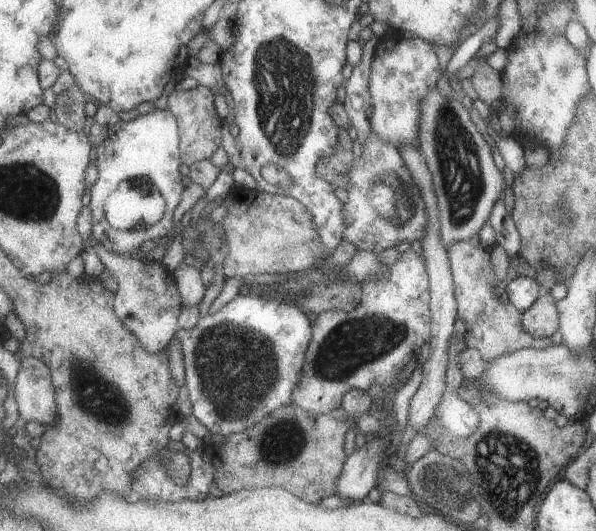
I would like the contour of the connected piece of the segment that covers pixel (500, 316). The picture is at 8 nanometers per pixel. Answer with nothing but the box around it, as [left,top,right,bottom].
[446,240,555,361]

